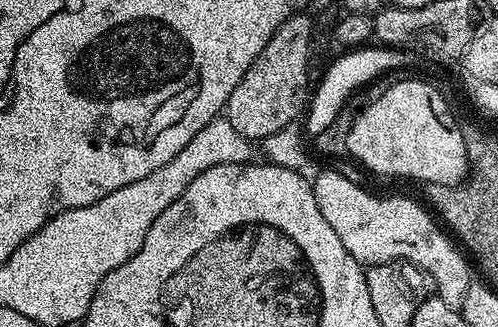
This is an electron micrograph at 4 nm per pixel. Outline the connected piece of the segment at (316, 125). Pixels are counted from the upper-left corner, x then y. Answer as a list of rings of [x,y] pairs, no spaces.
[[[366,45],[362,48],[353,48],[343,52],[334,63],[325,71],[317,89],[313,90],[304,115],[305,132],[314,137],[322,133],[334,121],[345,101],[357,91],[385,73],[395,72],[400,67],[410,67],[420,57],[417,52],[407,51],[404,48],[386,48],[382,45]]]

